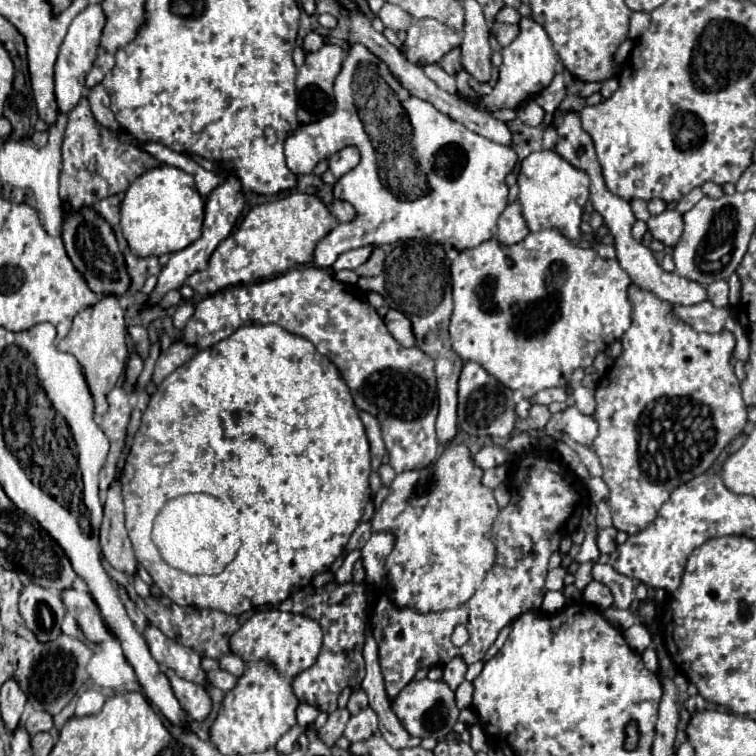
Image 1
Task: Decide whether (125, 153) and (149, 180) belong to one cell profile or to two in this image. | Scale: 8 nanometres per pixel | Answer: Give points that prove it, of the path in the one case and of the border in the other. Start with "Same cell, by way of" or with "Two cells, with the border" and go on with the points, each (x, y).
Two cells, with the border (121, 195), (128, 188), (128, 185), (131, 185), (132, 181), (136, 180), (136, 177), (139, 177), (144, 171), (152, 167), (157, 167), (159, 164)

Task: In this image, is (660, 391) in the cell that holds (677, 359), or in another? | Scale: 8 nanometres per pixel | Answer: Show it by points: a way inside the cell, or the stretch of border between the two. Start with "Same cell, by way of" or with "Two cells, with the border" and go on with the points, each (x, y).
Same cell, by way of (678, 373)

